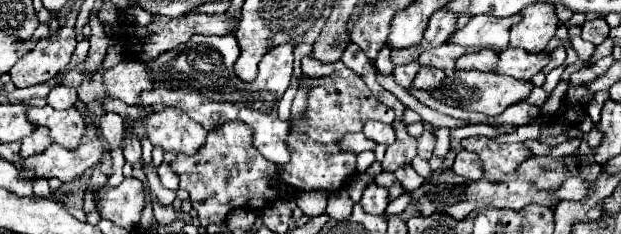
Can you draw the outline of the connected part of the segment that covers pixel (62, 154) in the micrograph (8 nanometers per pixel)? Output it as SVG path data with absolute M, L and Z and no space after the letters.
M95 136L93 140L81 142L79 148L73 150L53 144L41 154L19 160L19 166L25 170L33 170L35 178L59 178L61 182L69 182L81 176L87 168L97 166L105 152L107 140L103 136Z

